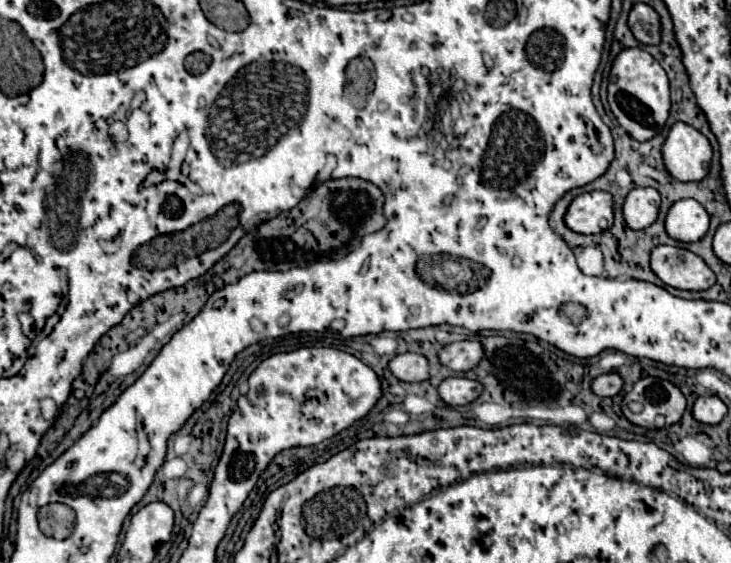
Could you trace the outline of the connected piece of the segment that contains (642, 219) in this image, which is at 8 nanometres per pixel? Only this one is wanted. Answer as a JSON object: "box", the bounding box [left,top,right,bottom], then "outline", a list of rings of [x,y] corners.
{"box":[623,187,661,229],"outline":[[[653,187],[633,189],[623,205],[625,221],[631,229],[645,229],[655,223],[661,207],[661,195]]]}

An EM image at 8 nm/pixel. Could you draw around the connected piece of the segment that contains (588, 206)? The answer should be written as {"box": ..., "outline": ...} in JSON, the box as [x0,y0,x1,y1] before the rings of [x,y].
{"box":[565,191,613,233],"outline":[[[591,191],[583,193],[569,205],[569,211],[565,215],[565,223],[569,229],[577,233],[601,233],[601,219],[605,219],[607,211],[607,223],[613,225],[613,197],[607,191]]]}

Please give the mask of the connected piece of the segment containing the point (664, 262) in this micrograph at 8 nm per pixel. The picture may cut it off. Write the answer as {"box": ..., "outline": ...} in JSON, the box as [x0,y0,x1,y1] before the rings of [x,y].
{"box":[651,245,715,291],"outline":[[[659,245],[651,253],[651,269],[665,283],[675,289],[703,291],[715,285],[715,273],[695,253],[683,247]]]}

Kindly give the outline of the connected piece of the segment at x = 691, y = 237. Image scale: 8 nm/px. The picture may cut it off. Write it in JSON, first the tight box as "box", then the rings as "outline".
{"box":[665,199,709,243],"outline":[[[681,199],[669,209],[665,227],[673,239],[693,243],[703,239],[709,231],[709,213],[695,199]]]}

